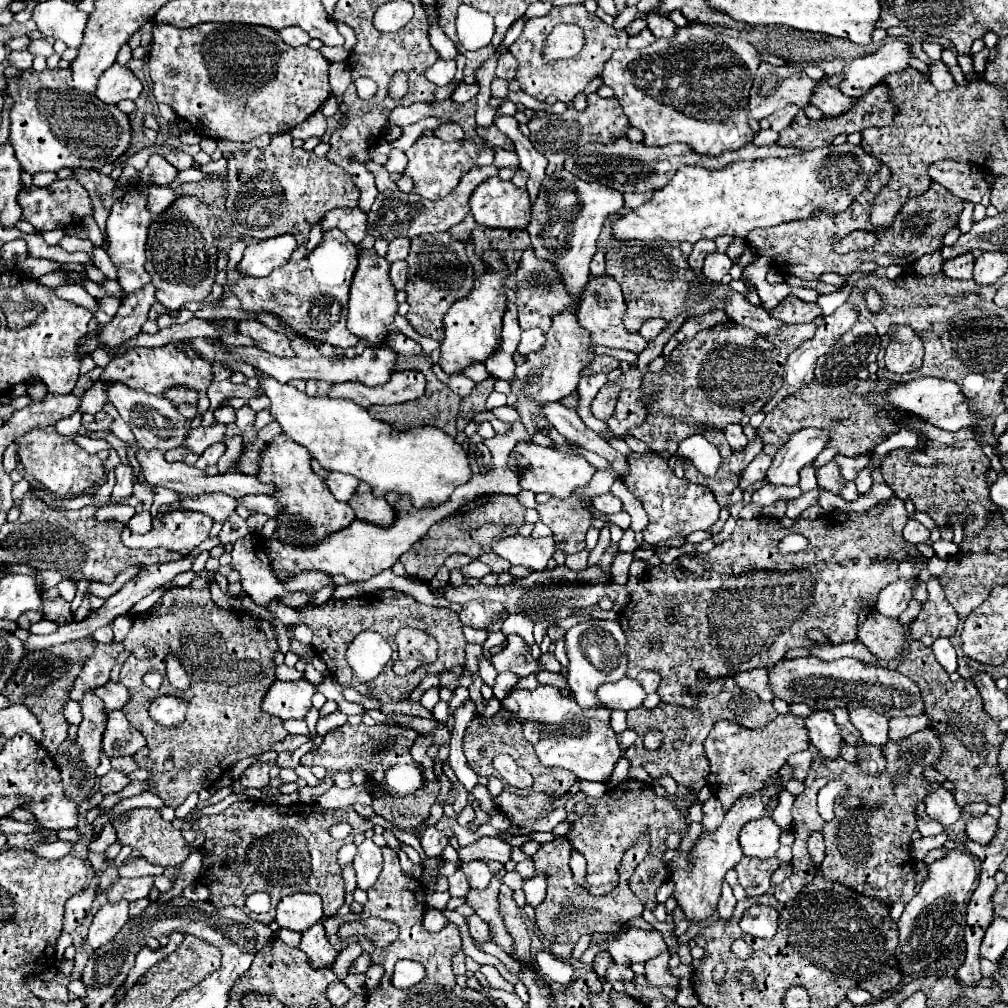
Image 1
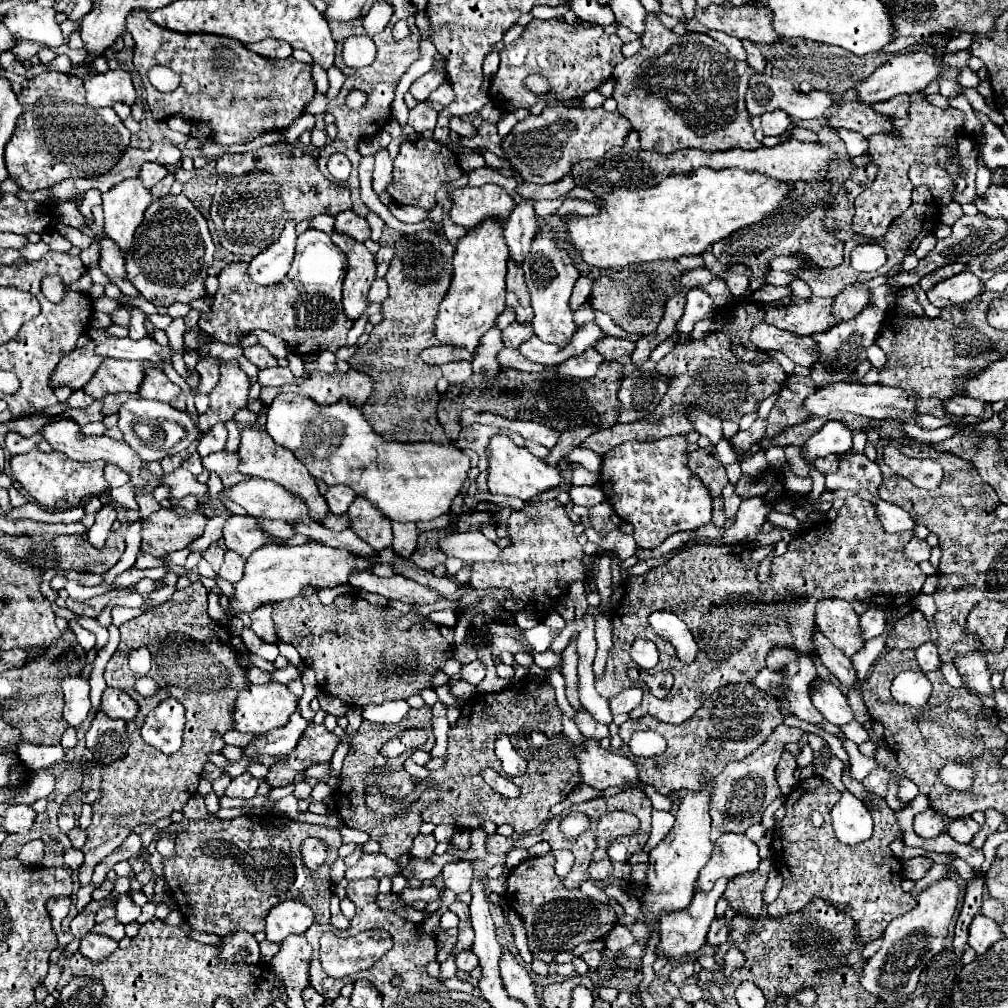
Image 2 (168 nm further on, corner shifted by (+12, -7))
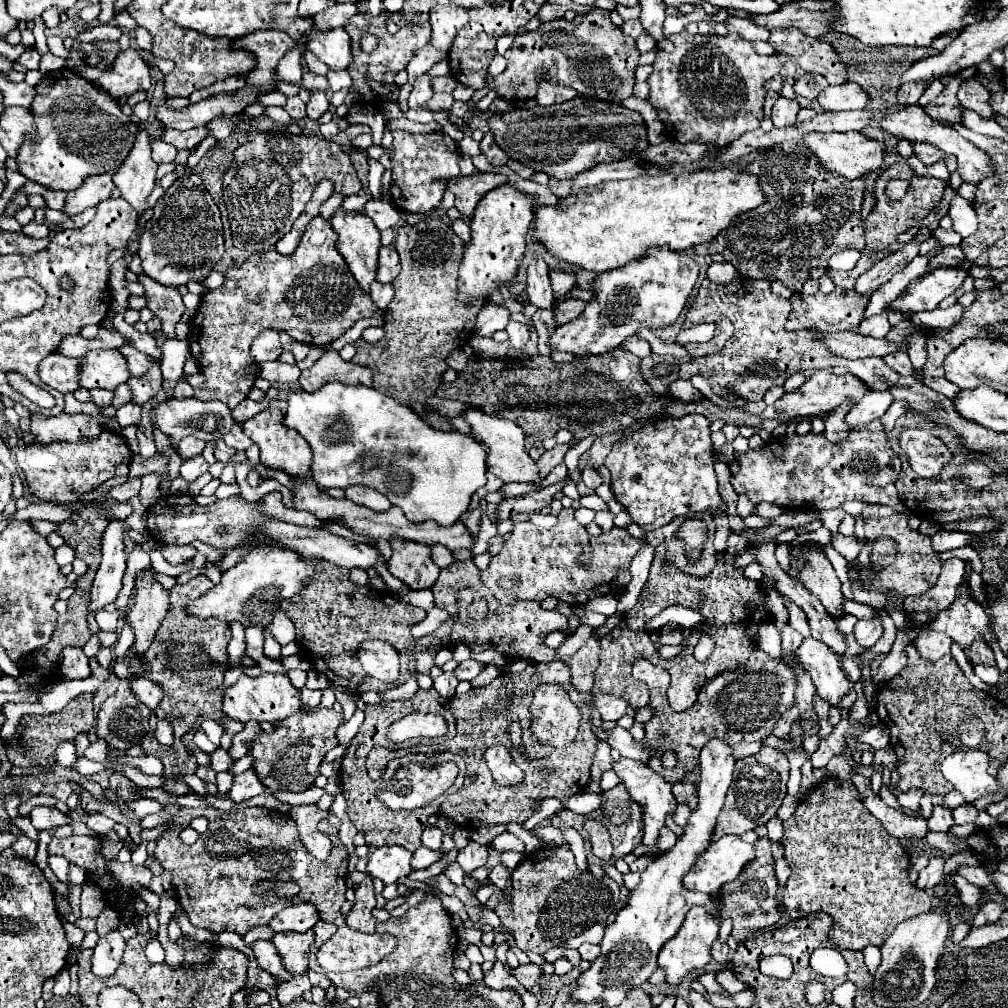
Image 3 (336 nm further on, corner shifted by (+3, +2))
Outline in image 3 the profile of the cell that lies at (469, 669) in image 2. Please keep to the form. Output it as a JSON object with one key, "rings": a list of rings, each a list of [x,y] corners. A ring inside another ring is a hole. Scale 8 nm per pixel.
{"rings":[[[469,658],[469,660],[461,662],[461,664],[455,668],[455,676],[457,676],[457,680],[469,680],[469,682],[471,682],[481,670],[483,670],[483,664]]]}

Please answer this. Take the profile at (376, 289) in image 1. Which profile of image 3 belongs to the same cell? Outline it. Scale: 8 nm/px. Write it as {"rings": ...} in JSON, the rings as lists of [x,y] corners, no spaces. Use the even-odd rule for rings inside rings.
{"rings":[[[337,208],[331,216],[331,226],[339,234],[337,250],[345,256],[349,270],[365,292],[377,276],[377,258],[381,248],[381,234],[373,220],[361,212],[347,212]]]}

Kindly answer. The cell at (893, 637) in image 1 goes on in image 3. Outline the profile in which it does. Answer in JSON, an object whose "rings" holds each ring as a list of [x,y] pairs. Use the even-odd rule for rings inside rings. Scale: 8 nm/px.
{"rings":[[[811,550],[811,552],[805,552],[805,568],[799,576],[801,584],[811,592],[815,594],[823,608],[833,616],[833,618],[843,618],[845,612],[843,612],[843,602],[845,602],[845,596],[841,592],[841,582],[831,566],[831,562],[827,560],[827,556],[823,552],[817,552],[817,550]]]}

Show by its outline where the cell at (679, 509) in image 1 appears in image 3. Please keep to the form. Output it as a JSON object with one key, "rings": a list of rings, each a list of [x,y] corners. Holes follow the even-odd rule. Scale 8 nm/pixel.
{"rings":[[[689,414],[683,418],[667,418],[639,428],[613,444],[613,450],[605,458],[605,466],[611,472],[615,500],[625,506],[633,522],[645,532],[657,530],[679,516],[717,510],[718,541],[714,541],[714,546],[716,551],[724,551],[731,528],[727,514],[721,512],[721,494],[713,470],[713,444],[709,436],[711,430],[705,416]]]}

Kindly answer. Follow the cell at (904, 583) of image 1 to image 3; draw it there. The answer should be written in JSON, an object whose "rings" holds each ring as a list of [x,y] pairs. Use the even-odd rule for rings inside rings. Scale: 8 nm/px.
{"rings":[[[871,618],[871,620],[859,620],[853,628],[853,636],[855,640],[865,646],[871,648],[881,636],[883,636],[883,624],[881,618]]]}

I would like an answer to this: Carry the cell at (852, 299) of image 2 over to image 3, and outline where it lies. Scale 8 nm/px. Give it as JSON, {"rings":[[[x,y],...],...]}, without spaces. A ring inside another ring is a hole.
{"rings":[[[911,240],[909,244],[899,248],[895,254],[879,260],[871,270],[861,274],[855,282],[855,292],[861,296],[871,296],[873,290],[883,286],[895,272],[903,270],[917,254],[919,254],[919,242]]]}

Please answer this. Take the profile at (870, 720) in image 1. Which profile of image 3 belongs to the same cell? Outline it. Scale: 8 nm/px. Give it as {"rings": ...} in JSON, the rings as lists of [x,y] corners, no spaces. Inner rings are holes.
{"rings":[[[805,638],[795,658],[811,674],[817,694],[835,708],[851,686],[847,674],[841,668],[841,658],[827,644],[815,638]]]}

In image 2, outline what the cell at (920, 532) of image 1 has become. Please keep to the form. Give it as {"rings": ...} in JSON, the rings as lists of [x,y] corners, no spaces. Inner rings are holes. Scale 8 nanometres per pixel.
{"rings":[[[914,537],[914,541],[908,543],[906,547],[906,555],[916,561],[916,563],[922,563],[922,561],[928,561],[930,559],[930,553],[932,553],[932,547],[926,543],[926,541],[920,541]]]}

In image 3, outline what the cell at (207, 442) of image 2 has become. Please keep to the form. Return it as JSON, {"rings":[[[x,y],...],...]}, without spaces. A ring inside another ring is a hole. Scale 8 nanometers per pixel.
{"rings":[[[235,424],[233,426],[233,430],[229,430],[229,434],[225,434],[225,436],[221,436],[223,438],[223,442],[227,442],[231,448],[235,448],[235,450],[247,450],[253,442],[243,434],[243,428],[239,426],[239,424]]]}

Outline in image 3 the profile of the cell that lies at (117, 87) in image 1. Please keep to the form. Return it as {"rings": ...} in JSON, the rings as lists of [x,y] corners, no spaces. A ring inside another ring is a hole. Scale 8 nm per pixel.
{"rings":[[[135,48],[117,54],[117,58],[111,62],[111,68],[101,70],[97,66],[81,66],[73,70],[89,82],[103,86],[115,100],[121,96],[131,96],[135,92],[147,92],[151,86],[149,66]]]}

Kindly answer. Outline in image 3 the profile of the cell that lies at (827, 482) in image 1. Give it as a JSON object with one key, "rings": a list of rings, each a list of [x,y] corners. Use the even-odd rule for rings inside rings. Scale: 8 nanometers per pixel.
{"rings":[[[843,402],[825,420],[825,432],[823,434],[825,434],[825,438],[829,438],[829,442],[843,442],[845,440],[847,426],[843,424],[843,416],[849,412],[849,408],[853,408],[853,402]]]}

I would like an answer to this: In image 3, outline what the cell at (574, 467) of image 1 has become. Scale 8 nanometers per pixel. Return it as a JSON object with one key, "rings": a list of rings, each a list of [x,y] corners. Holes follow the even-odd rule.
{"rings":[[[469,408],[463,414],[463,418],[471,424],[475,436],[481,438],[489,446],[489,472],[493,472],[503,482],[527,482],[527,484],[541,482],[537,464],[525,450],[525,434],[521,432],[521,428],[515,422],[489,416],[479,408]]]}

